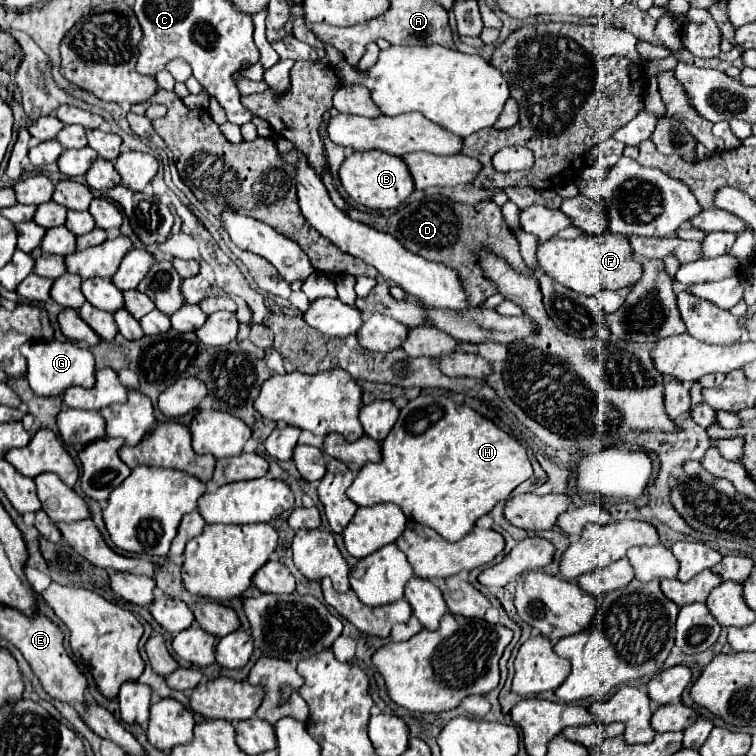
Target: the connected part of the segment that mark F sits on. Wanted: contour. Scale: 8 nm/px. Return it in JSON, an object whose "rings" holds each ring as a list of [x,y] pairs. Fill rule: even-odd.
{"rings":[[[609,231],[601,235],[581,235],[573,241],[567,239],[549,239],[537,249],[537,263],[541,273],[549,275],[559,285],[573,289],[581,295],[595,295],[603,289],[623,291],[627,285],[633,285],[641,279],[643,267],[633,259],[629,241],[625,235],[613,235]]]}

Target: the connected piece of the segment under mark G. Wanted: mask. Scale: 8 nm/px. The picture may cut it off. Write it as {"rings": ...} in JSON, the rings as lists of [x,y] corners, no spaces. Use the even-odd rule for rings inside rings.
{"rings":[[[33,341],[21,347],[21,353],[27,359],[27,381],[35,395],[41,397],[59,397],[65,389],[79,385],[79,387],[93,387],[95,385],[95,359],[89,349],[81,349],[77,343],[71,341]]]}

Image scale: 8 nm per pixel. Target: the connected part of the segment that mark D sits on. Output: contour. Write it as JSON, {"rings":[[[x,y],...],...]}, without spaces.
{"rings":[[[429,193],[429,195],[423,195],[421,199],[409,199],[407,203],[401,205],[397,213],[389,217],[383,217],[379,213],[373,213],[373,215],[361,213],[357,209],[349,209],[349,217],[369,227],[375,227],[377,231],[385,231],[397,237],[397,241],[401,241],[405,249],[425,257],[427,261],[437,261],[437,263],[449,265],[451,269],[457,269],[457,273],[461,275],[461,281],[465,281],[465,289],[469,289],[469,301],[473,301],[473,305],[481,305],[487,297],[497,293],[495,283],[487,281],[481,273],[481,267],[477,265],[475,253],[479,249],[487,247],[495,255],[501,255],[517,271],[523,271],[527,267],[519,255],[519,243],[503,219],[501,207],[495,205],[493,201],[463,205],[439,193]]]}

